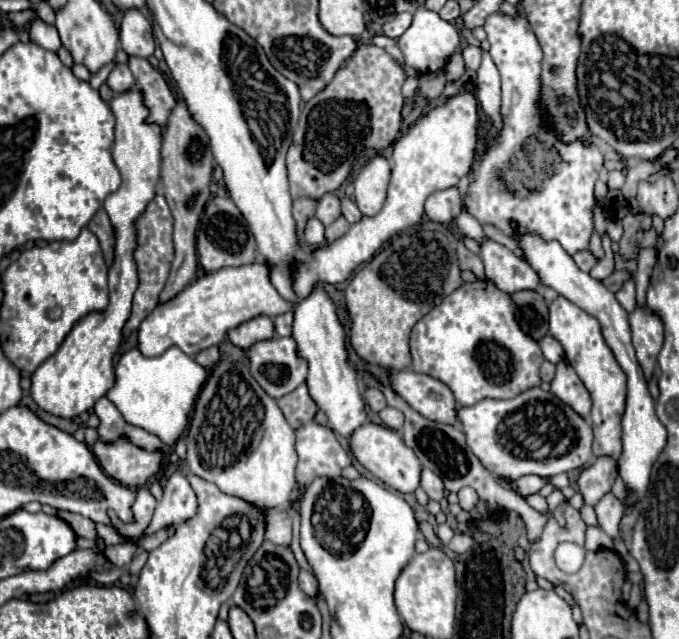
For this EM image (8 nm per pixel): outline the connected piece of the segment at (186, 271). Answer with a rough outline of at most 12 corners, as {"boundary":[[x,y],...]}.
{"boundary":[[183,102],[163,136],[161,180],[175,258],[159,296],[197,272],[195,232],[209,200],[209,136]]}

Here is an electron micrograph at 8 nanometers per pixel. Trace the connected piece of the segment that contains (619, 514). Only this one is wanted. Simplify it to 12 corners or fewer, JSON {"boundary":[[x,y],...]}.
{"boundary":[[607,492],[595,506],[599,528],[617,538],[623,504]]}

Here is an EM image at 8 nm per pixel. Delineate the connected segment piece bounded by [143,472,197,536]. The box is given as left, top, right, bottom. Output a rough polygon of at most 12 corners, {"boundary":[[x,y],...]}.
{"boundary":[[179,472],[163,488],[143,536],[181,524],[197,512],[197,498]]}

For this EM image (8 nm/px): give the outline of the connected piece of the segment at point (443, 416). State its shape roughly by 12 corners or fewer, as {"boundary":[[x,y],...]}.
{"boundary":[[401,370],[393,390],[419,414],[459,424],[453,392],[425,374]]}

